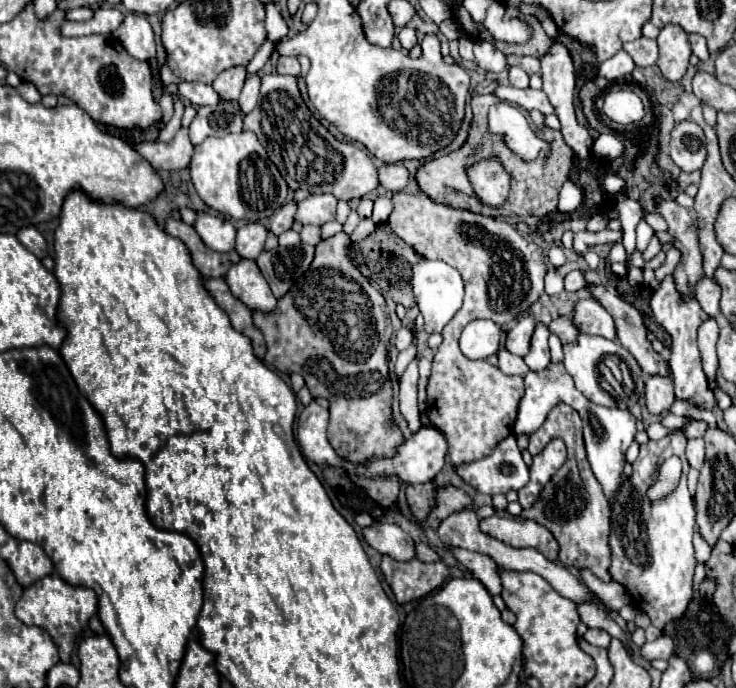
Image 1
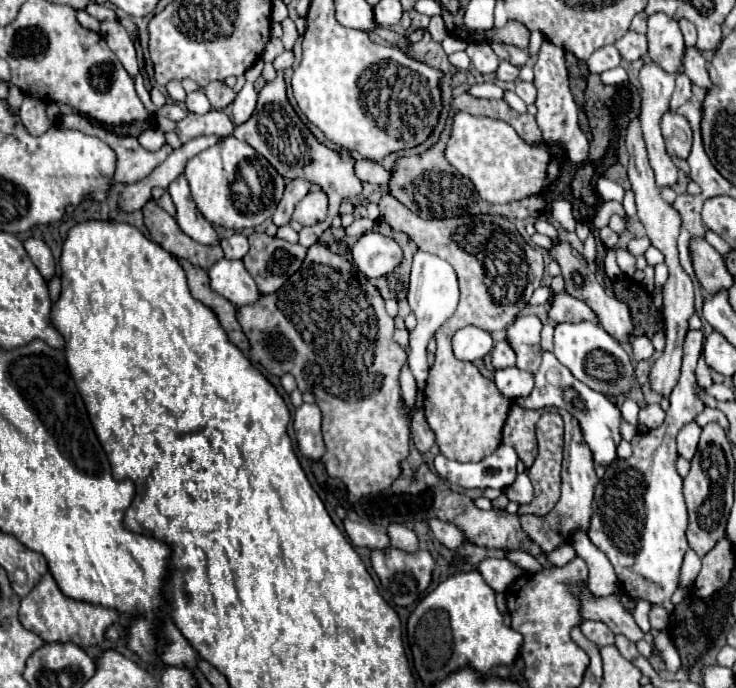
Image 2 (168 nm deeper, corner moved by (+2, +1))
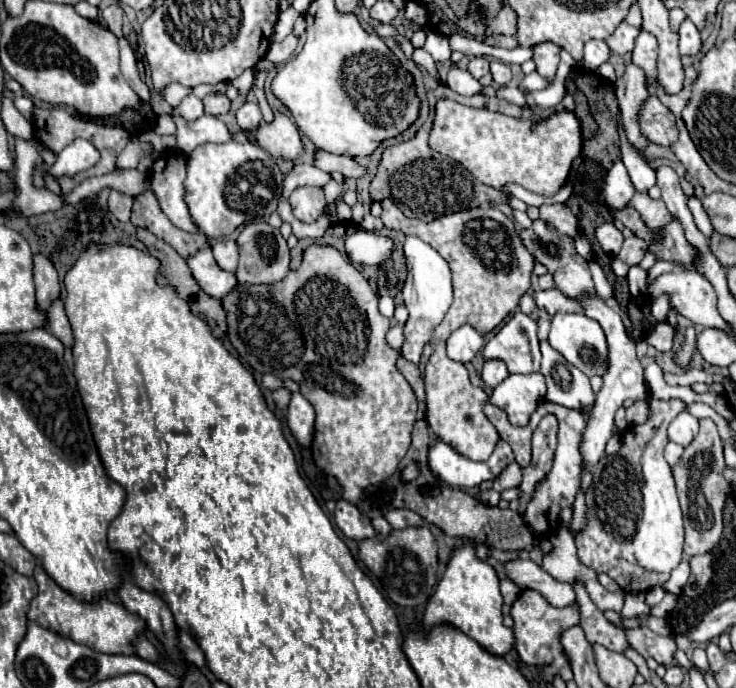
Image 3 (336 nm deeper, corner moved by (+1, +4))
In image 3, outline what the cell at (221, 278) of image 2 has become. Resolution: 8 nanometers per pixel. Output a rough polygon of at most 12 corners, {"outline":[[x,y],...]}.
{"outline":[[211,249],[187,257],[199,287],[213,299],[235,289],[237,279],[225,273]]}

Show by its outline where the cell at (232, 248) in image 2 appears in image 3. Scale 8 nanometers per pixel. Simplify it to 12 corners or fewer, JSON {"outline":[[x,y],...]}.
{"outline":[[217,241],[213,249],[217,265],[235,273],[239,259],[235,241]]}

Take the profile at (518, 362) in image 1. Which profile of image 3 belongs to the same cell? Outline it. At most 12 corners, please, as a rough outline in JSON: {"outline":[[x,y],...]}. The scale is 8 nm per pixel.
{"outline":[[541,373],[509,375],[489,397],[525,427],[545,399]]}

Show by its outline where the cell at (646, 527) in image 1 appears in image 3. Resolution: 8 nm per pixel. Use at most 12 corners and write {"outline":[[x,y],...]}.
{"outline":[[651,399],[585,493],[579,561],[627,593],[669,577],[683,515],[663,459],[679,399]]}

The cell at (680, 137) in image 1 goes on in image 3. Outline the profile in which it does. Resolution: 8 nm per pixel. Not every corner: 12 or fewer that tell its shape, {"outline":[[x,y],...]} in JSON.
{"outline":[[655,95],[639,107],[643,137],[669,147],[677,141],[675,115]]}

